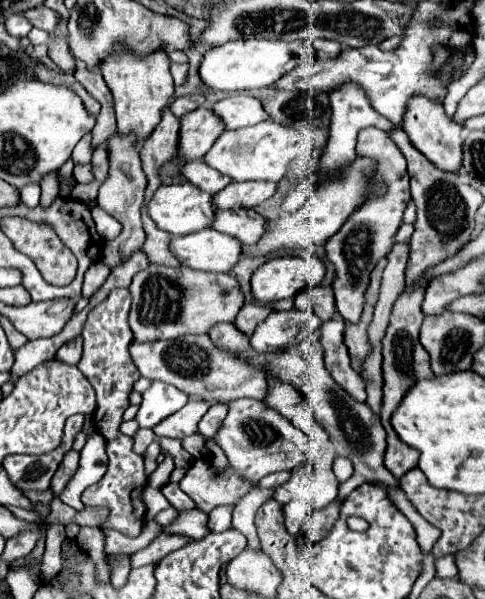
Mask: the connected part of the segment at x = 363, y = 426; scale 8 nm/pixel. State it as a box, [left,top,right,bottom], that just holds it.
[207,322,399,498]

